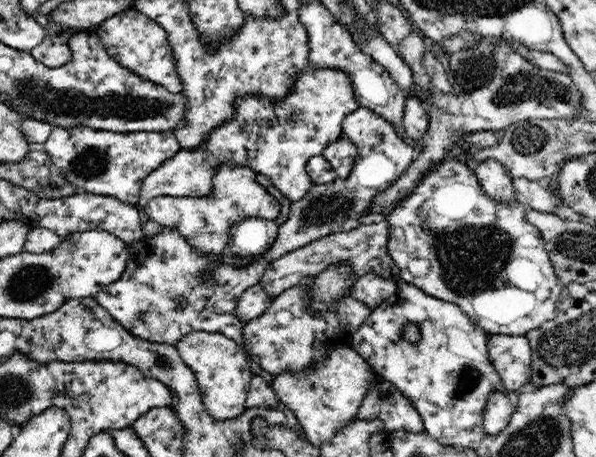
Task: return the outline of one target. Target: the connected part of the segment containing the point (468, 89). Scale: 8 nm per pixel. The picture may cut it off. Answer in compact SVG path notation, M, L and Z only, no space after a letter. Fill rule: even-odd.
M479 37L472 47L450 53L448 77L452 95L424 101L430 105L432 115L430 131L425 133L428 139L421 141L424 143L422 155L417 154L396 183L369 201L372 202L372 211L384 215L390 207L396 209L406 201L422 179L444 163L442 159L448 157L448 151L454 149L456 141L464 133L494 132L525 119L579 119L576 115L580 111L580 90L570 75L541 70L512 50L517 46L516 42L504 38Z

